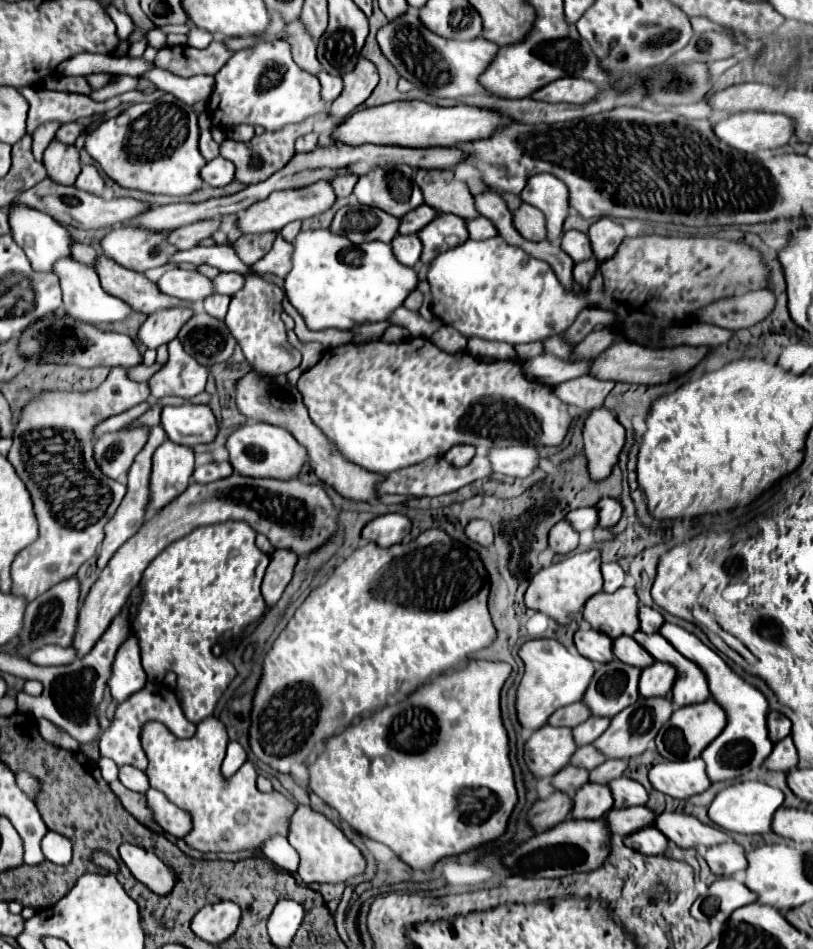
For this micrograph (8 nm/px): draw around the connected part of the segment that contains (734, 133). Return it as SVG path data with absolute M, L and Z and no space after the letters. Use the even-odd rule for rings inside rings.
M740 112L714 124L714 132L740 152L758 152L786 146L794 136L794 122L786 114Z

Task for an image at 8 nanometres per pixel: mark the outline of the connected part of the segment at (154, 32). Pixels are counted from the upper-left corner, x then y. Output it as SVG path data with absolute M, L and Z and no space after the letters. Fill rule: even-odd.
M154 28L146 35L148 45L160 49L166 45L167 36L159 29Z

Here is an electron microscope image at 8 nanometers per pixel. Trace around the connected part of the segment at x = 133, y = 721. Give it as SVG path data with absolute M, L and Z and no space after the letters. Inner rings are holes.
M148 682L140 692L132 694L128 700L124 700L116 708L116 714L114 714L114 720L112 720L110 728L106 732L102 732L102 736L100 736L100 754L104 758L114 760L118 766L130 764L138 770L146 770L148 758L146 758L146 754L140 746L140 730L150 720L162 722L176 738L192 738L194 732L196 732L196 724L192 724L184 716L182 708L180 708L180 702L176 700L174 692L166 690L166 686L160 686L158 682Z

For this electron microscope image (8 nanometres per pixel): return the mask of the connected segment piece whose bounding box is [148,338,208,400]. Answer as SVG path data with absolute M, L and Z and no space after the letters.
M174 338L168 342L168 364L148 382L152 388L152 396L164 398L164 396L182 396L192 398L200 392L204 392L206 380L208 380L208 368L200 366L182 346L180 340Z

